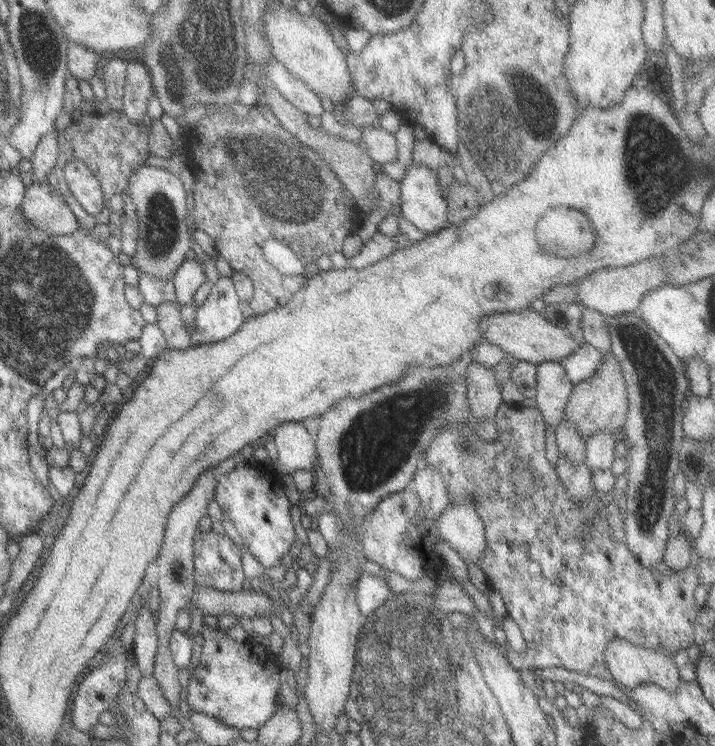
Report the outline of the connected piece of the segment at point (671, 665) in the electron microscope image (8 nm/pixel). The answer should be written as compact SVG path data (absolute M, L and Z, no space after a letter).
M620 639L610 641L607 644L604 651L604 662L610 675L614 678L614 684L625 691L630 691L640 685L652 684L666 692L674 692L682 680L673 657L660 651L634 646Z

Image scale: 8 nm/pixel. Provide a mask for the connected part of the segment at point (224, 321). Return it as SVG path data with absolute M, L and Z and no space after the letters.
M219 278L204 303L195 306L195 310L196 320L190 328L192 346L224 341L245 321L231 278Z

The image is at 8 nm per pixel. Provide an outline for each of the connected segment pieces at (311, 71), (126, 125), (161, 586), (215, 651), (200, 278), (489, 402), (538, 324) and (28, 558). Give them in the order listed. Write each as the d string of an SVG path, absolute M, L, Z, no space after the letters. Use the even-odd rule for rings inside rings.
M266 4L264 22L265 37L273 58L281 62L290 74L297 76L314 94L342 107L358 94L353 86L344 50L332 39L331 31L322 19L302 15L296 8L284 7L282 4Z
M111 110L101 116L92 116L92 112L80 111L72 120L71 125L57 136L59 155L55 167L47 176L47 180L62 195L82 230L95 230L102 224L109 224L111 209L108 201L111 196L121 195L122 192L127 191L132 173L149 157L148 131L146 126L131 121L122 110ZM75 159L84 162L100 182L105 204L102 212L98 215L89 215L78 204L66 184L63 175L64 164Z
M209 468L204 472L196 483L192 486L187 495L176 503L170 511L165 524L165 533L163 538L163 546L160 547L156 558L158 566L158 590L160 597L160 605L157 620L157 653L154 659L152 670L153 678L160 686L164 699L170 703L170 715L176 720L180 717L180 690L178 673L179 669L174 664L171 650L170 637L172 631L175 630L175 622L177 614L188 608L190 597L192 596L194 587L196 586L195 576L193 573L193 538L199 530L200 519L207 514L208 503L215 496L216 477L214 476L215 468Z
M203 627L200 663L191 674L186 698L191 711L216 718L234 729L260 729L276 712L282 670L267 645L237 643L223 629Z
M187 259L178 267L172 280L178 304L193 304L196 290L207 280L204 265L197 259Z
M467 359L467 397L470 413L480 420L495 418L498 407L503 402L502 387L498 384L492 368Z
M530 307L514 312L491 314L479 322L480 337L484 342L496 345L505 355L512 355L517 361L538 365L544 361L557 361L574 354L580 345L574 337L562 327L556 327L543 315Z
M35 531L21 536L18 539L19 552L11 563L11 573L5 582L5 594L18 591L30 576L36 562L45 555L43 538Z

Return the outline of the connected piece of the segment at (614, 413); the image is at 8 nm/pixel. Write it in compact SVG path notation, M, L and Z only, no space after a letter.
M603 354L603 361L597 371L588 380L573 385L564 409L564 417L570 424L575 424L580 436L587 440L598 431L619 434L625 423L628 407L628 393L620 365L614 355Z

